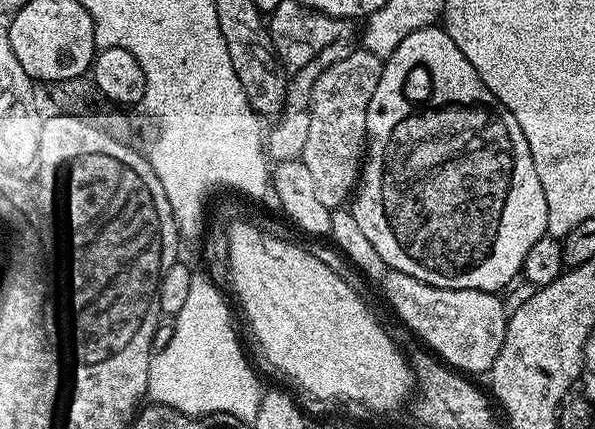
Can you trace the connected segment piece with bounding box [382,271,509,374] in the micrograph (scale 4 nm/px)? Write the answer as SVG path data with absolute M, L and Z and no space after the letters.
M393 271L385 275L382 287L397 318L410 331L417 332L444 364L464 374L487 373L491 369L494 358L498 358L498 350L502 350L509 318L497 293L469 288L439 288L410 274Z

